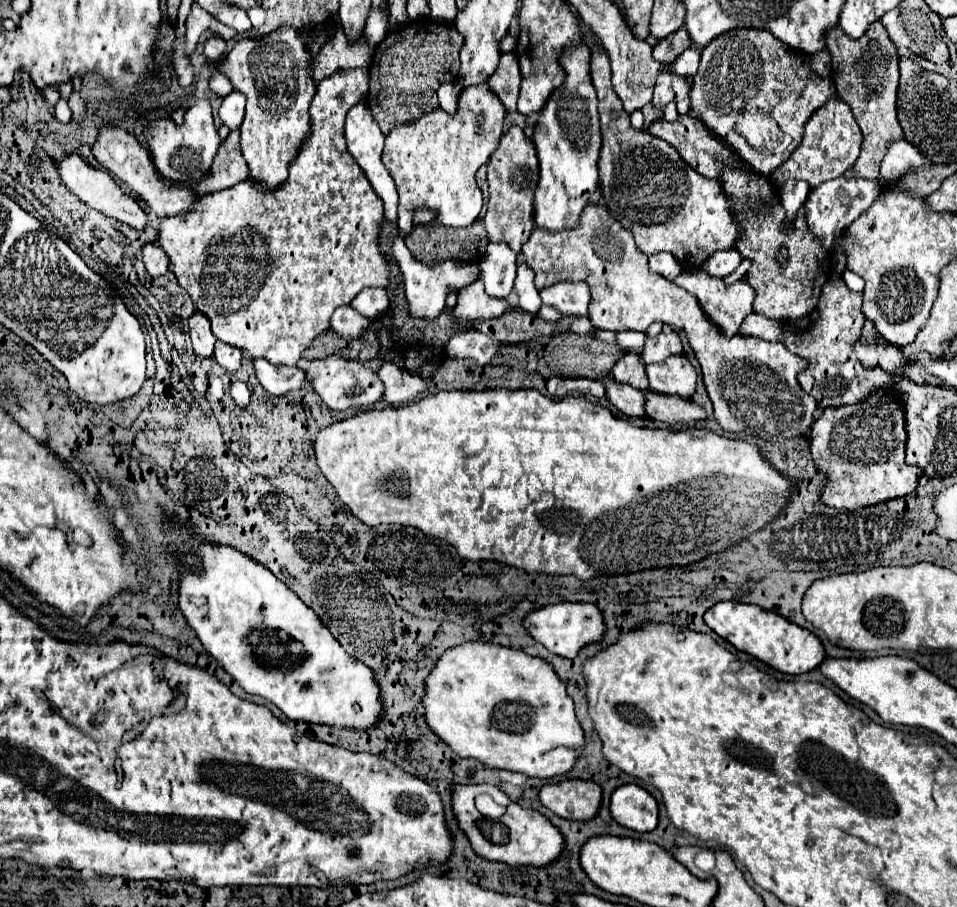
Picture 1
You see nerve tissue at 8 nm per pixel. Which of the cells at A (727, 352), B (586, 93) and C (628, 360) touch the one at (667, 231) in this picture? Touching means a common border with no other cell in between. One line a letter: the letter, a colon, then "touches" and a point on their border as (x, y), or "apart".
A: touches (625, 228)
B: touches (601, 136)
C: apart

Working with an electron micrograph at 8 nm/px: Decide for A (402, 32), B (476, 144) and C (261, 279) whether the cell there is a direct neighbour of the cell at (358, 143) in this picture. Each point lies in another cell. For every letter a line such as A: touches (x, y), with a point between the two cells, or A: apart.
A: touches (374, 118)
B: touches (392, 179)
C: touches (358, 164)

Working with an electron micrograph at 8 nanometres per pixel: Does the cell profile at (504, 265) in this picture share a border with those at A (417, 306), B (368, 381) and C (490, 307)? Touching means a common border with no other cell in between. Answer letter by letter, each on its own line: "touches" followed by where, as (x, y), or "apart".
A: touches (479, 269)
B: apart
C: touches (491, 295)

